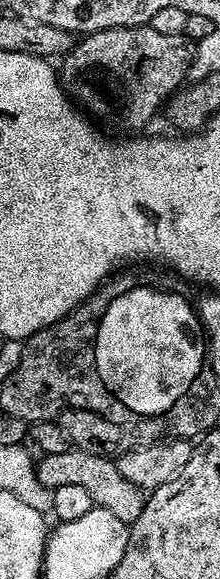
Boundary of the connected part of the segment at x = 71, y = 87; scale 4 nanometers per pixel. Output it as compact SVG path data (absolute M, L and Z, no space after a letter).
M149 25L93 31L90 35L81 36L70 54L61 60L60 78L66 94L81 104L91 116L99 115L115 123L120 130L126 131L122 133L138 133L141 127L149 125L150 118L157 111L159 114L167 100L187 82L194 60L194 45L195 42L184 34L159 33Z

